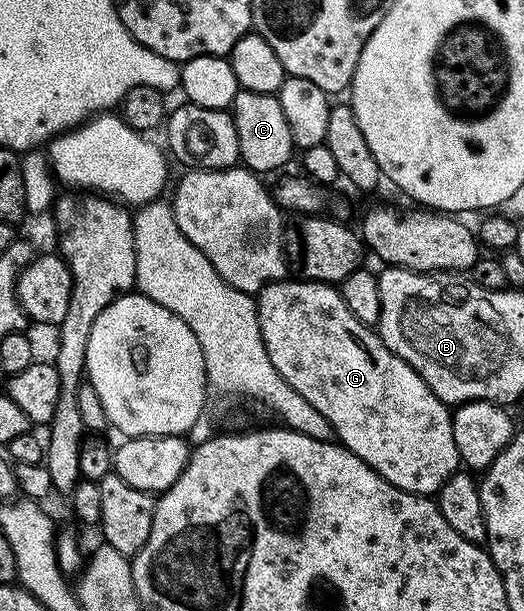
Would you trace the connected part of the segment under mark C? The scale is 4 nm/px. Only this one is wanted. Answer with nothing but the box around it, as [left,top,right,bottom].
[230,90,297,173]

